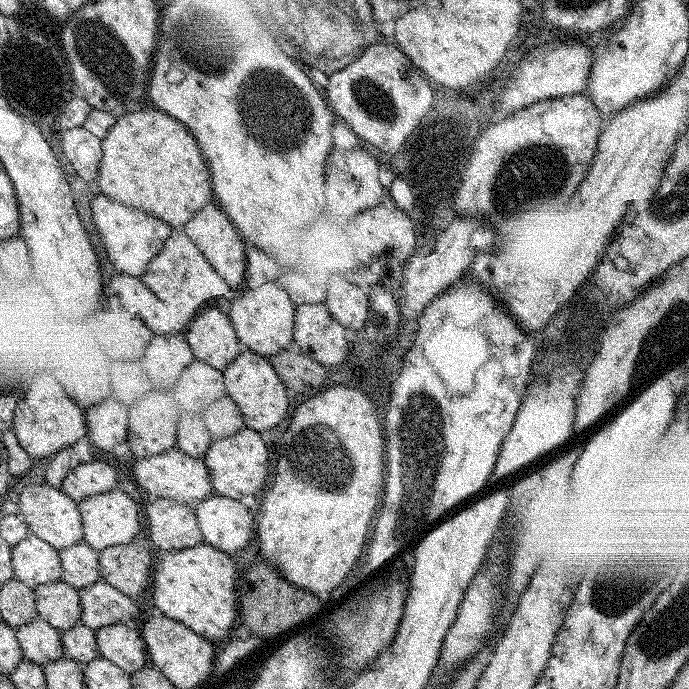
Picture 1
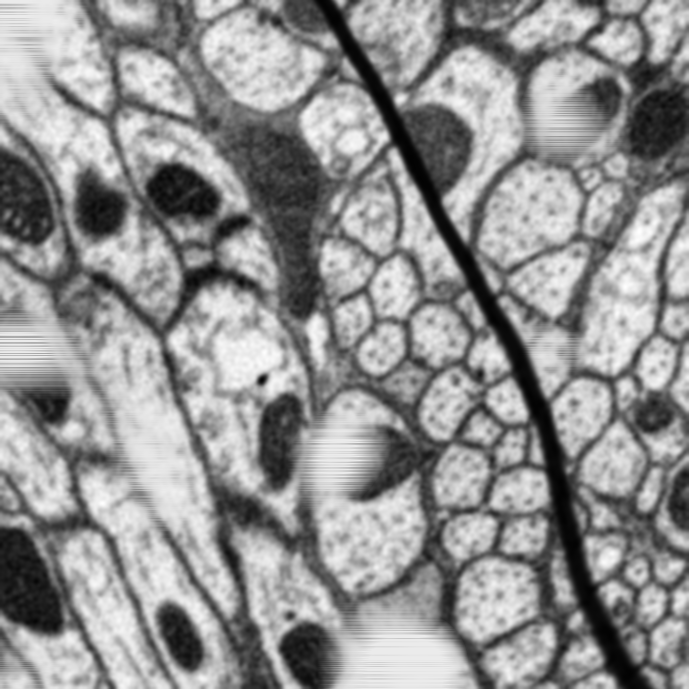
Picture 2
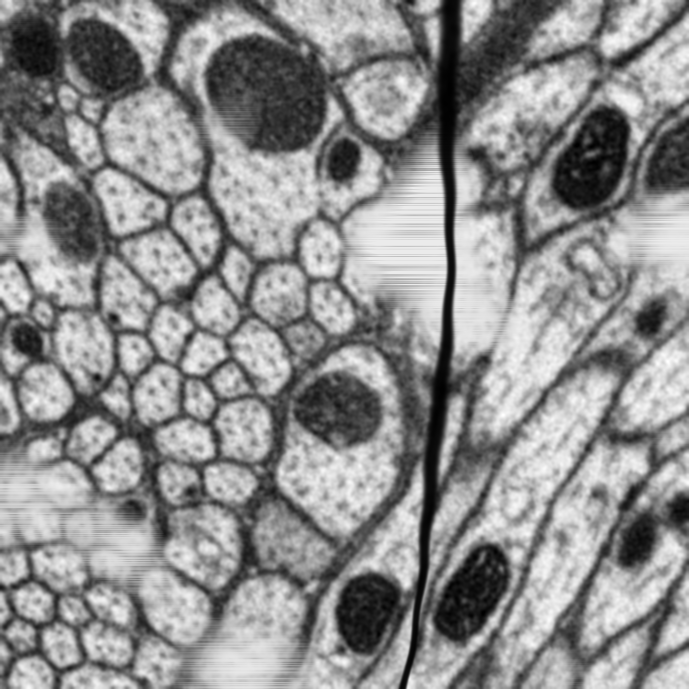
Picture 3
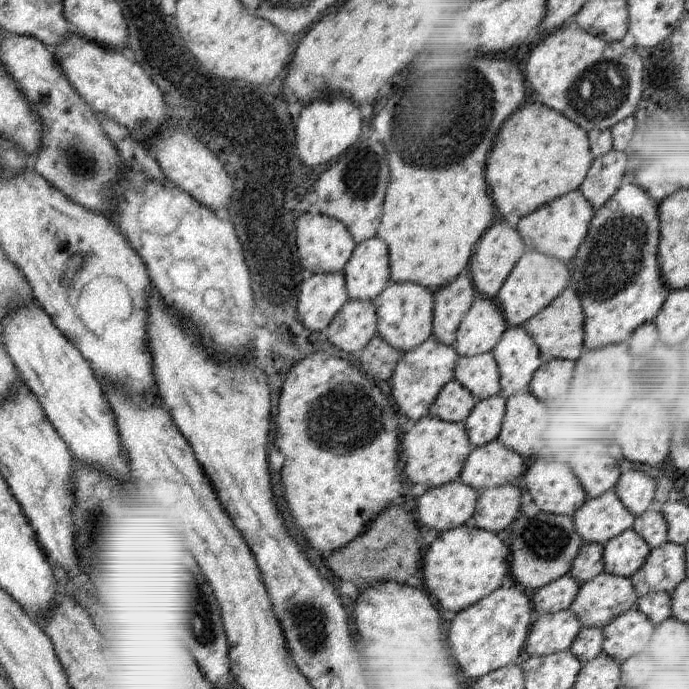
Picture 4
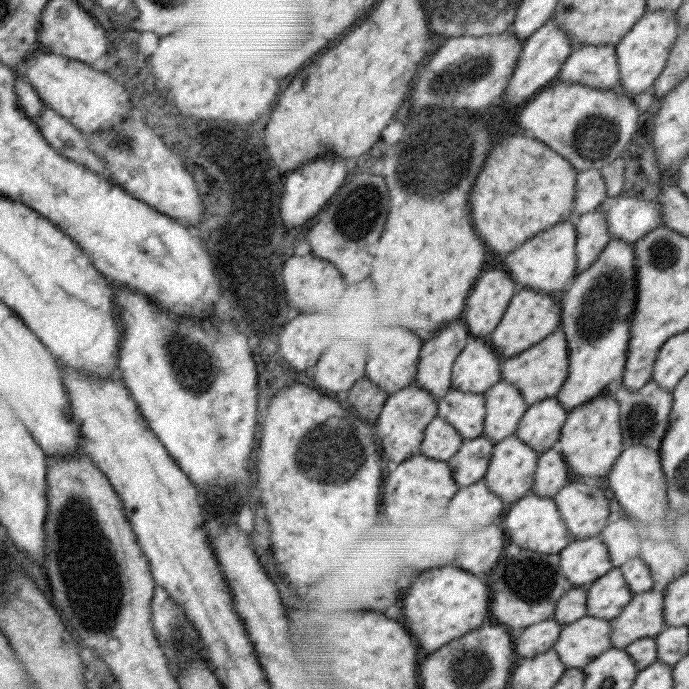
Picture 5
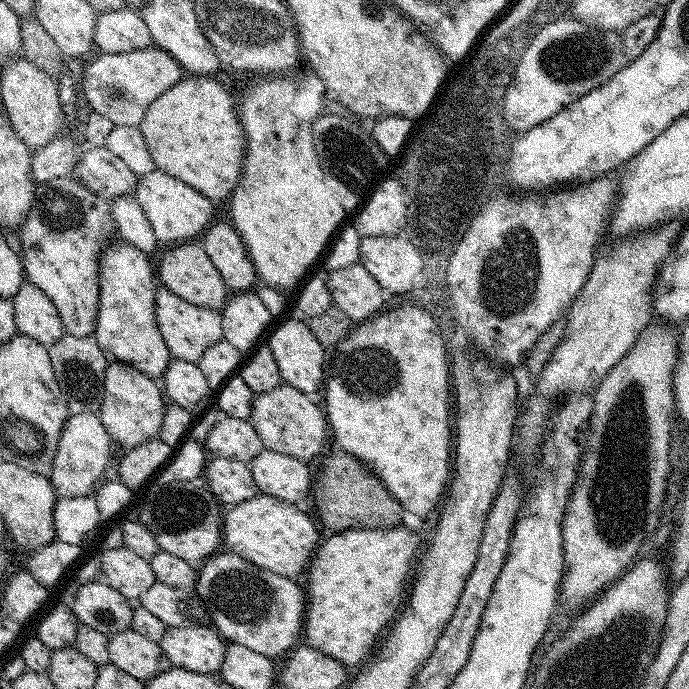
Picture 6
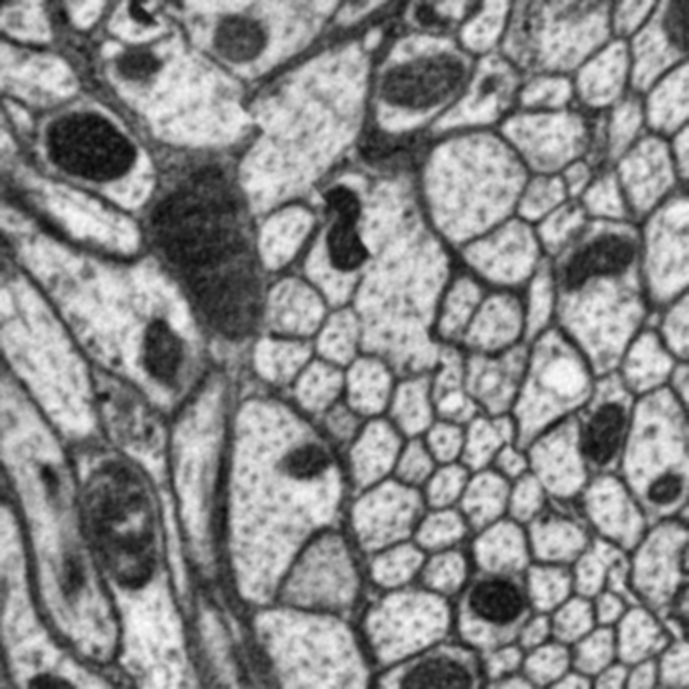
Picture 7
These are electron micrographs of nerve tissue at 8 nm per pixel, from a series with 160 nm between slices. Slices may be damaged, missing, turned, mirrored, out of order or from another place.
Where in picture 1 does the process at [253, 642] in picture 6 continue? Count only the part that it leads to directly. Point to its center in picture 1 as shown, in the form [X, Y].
[184, 657]

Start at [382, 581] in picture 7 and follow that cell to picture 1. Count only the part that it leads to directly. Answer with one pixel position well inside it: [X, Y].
[226, 524]

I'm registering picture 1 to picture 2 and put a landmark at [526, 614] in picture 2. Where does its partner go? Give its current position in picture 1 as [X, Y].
[178, 604]

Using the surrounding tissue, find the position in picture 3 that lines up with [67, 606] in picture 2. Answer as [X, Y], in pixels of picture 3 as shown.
[592, 570]

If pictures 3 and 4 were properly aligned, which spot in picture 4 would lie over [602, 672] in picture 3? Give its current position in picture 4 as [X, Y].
[53, 677]

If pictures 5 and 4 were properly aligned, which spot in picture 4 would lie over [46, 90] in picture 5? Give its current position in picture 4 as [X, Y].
[54, 54]

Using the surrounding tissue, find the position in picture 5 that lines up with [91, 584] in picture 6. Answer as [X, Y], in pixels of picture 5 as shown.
[611, 652]

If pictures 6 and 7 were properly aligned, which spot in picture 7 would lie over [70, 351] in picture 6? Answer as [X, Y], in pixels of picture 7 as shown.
[615, 398]

